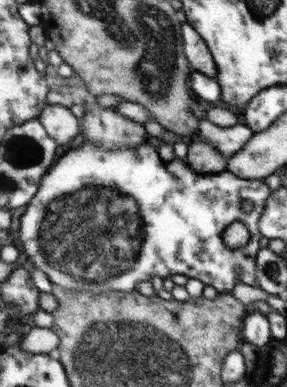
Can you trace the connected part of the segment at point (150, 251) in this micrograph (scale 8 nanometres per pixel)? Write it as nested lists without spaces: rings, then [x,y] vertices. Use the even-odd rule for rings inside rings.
[[[84,141],[78,148],[65,147],[64,153],[59,155],[59,159],[54,163],[52,169],[46,172],[41,178],[36,196],[26,207],[26,211],[20,216],[18,227],[18,240],[22,246],[21,260],[25,266],[34,266],[44,272],[49,282],[53,282],[65,289],[86,292],[112,292],[122,291],[130,293],[136,291],[134,285],[140,280],[148,280],[151,276],[166,278],[172,274],[182,274],[186,278],[196,278],[206,286],[212,286],[221,294],[229,292],[236,282],[256,286],[254,278],[254,268],[256,268],[256,252],[258,252],[258,238],[260,230],[258,229],[258,220],[265,208],[265,202],[269,199],[271,191],[263,181],[246,180],[238,178],[237,175],[224,170],[218,173],[198,174],[194,172],[186,163],[185,159],[173,157],[170,161],[164,161],[158,157],[158,142],[145,141],[138,146],[124,146],[123,148],[113,148],[100,146],[95,142]],[[248,200],[252,203],[252,210],[244,212],[242,202]],[[233,222],[241,222],[249,232],[249,239],[244,246],[240,248],[228,248],[223,241],[222,235],[224,229]]]

